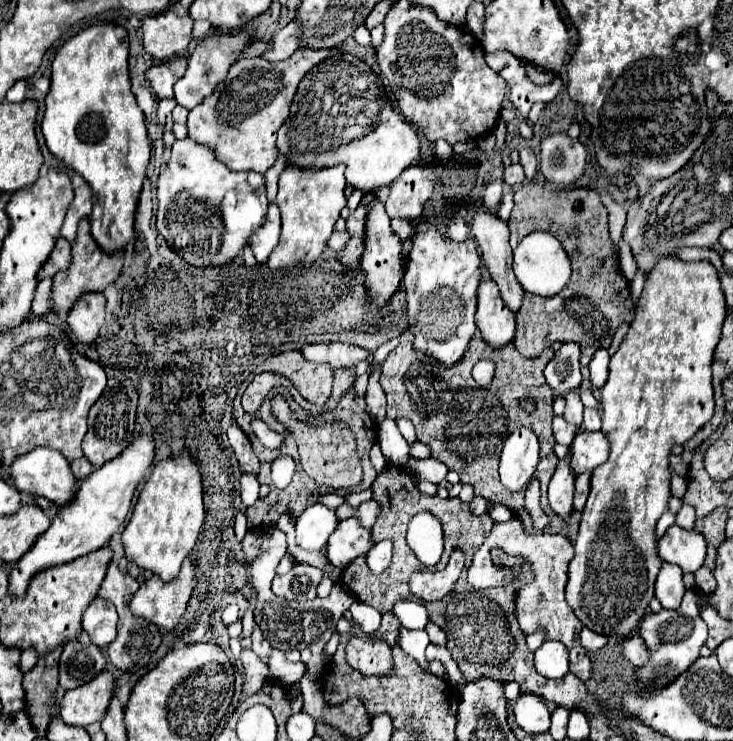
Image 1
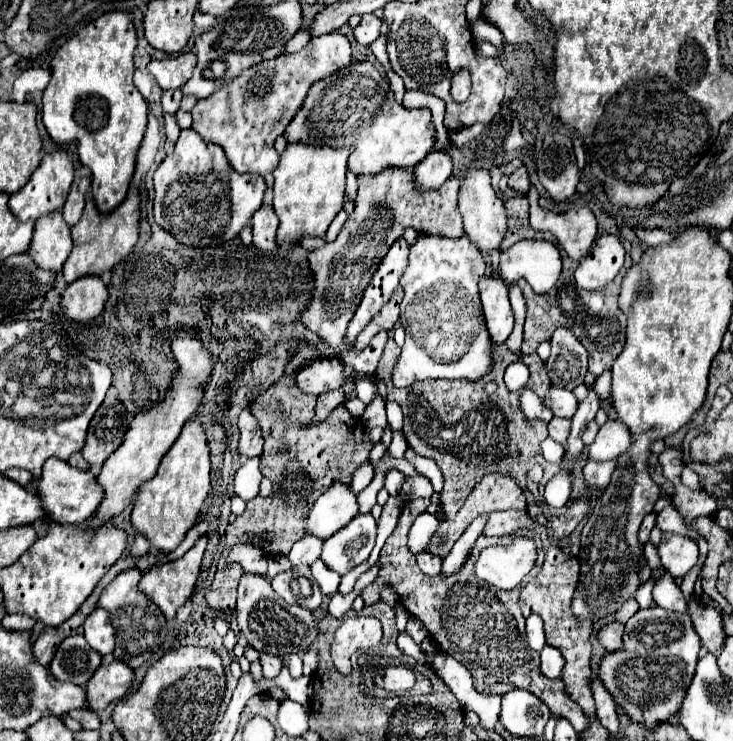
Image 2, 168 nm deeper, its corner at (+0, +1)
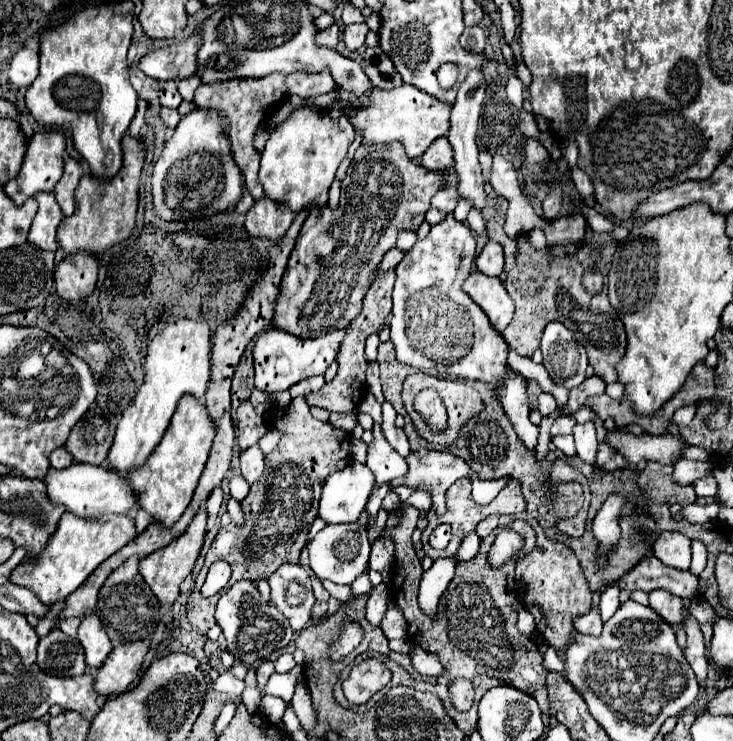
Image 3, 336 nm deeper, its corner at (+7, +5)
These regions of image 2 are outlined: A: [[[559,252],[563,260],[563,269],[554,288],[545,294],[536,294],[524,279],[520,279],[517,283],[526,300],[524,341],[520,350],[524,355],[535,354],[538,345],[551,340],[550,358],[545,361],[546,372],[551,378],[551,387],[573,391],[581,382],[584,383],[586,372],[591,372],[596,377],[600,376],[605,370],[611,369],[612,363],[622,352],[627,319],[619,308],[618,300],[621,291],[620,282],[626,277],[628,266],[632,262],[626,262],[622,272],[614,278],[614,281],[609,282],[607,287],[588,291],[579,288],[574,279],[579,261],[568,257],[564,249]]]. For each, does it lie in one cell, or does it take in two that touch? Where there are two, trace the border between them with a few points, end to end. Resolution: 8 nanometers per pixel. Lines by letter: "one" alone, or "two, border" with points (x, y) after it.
A: two, border (551, 339), (550, 336), (560, 326), (565, 327), (587, 352), (587, 369), (589, 371)

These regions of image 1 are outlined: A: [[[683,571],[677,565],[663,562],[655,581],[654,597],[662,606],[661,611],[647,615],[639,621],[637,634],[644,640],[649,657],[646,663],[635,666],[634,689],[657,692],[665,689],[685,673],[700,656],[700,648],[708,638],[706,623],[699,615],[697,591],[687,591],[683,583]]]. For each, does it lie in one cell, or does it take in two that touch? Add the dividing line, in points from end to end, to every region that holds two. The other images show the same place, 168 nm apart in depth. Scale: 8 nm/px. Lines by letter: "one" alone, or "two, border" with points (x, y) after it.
A: two, border (687, 591), (682, 597), (678, 608), (662, 609)

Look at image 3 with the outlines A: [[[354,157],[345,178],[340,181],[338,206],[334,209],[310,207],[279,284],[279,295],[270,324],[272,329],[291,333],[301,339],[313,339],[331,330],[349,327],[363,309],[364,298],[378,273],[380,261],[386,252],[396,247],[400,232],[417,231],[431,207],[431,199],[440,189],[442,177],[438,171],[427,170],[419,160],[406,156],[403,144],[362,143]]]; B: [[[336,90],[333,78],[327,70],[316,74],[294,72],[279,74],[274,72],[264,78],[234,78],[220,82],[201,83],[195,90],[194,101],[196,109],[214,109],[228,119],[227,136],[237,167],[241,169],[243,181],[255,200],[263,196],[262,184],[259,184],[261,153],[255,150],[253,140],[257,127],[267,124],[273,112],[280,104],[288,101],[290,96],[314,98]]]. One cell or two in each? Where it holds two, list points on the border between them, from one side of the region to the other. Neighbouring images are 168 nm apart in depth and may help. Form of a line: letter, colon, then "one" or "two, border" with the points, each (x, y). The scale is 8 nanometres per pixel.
A: one
B: one

